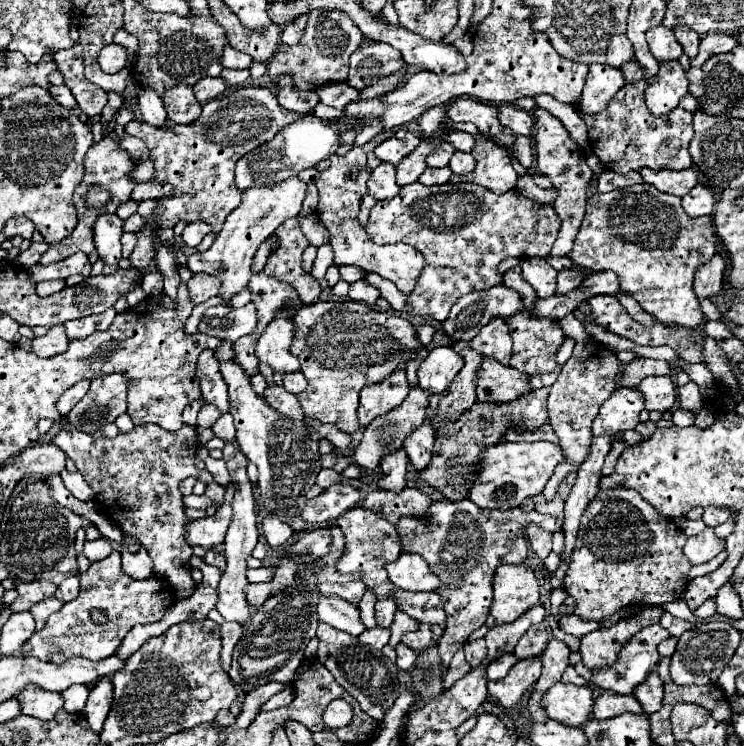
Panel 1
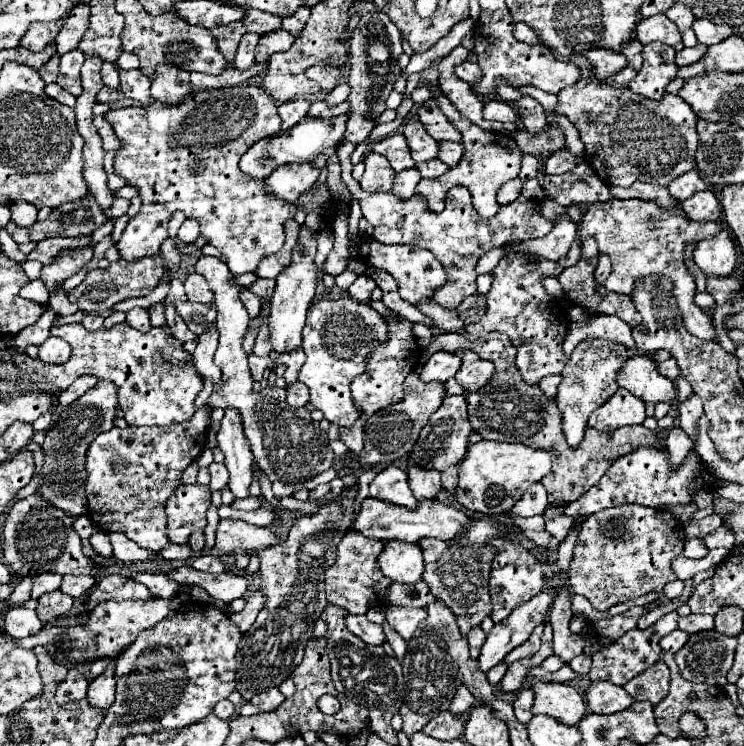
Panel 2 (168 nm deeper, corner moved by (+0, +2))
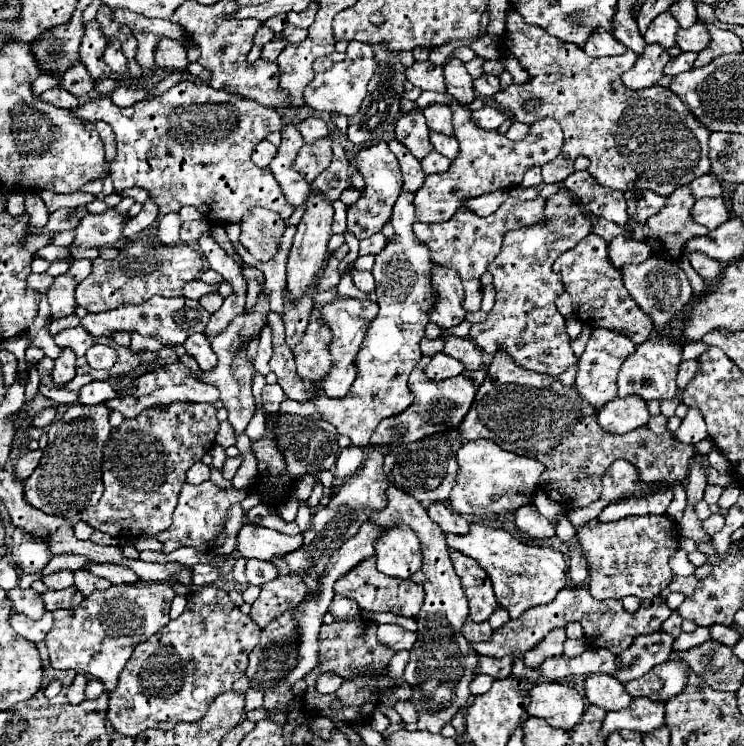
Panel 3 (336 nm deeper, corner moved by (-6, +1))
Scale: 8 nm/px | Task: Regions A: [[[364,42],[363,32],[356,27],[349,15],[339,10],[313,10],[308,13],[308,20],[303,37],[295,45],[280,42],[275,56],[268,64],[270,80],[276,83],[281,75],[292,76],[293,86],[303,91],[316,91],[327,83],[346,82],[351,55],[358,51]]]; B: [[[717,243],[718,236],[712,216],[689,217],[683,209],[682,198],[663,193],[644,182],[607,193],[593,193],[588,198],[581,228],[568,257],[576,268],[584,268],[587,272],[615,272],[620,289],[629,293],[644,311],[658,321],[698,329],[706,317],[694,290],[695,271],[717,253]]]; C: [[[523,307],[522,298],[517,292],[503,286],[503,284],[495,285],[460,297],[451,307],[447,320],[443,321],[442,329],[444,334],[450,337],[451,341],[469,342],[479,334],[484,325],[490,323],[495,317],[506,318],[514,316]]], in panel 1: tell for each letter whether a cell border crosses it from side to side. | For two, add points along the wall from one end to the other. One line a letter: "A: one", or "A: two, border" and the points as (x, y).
A: one
B: one
C: one

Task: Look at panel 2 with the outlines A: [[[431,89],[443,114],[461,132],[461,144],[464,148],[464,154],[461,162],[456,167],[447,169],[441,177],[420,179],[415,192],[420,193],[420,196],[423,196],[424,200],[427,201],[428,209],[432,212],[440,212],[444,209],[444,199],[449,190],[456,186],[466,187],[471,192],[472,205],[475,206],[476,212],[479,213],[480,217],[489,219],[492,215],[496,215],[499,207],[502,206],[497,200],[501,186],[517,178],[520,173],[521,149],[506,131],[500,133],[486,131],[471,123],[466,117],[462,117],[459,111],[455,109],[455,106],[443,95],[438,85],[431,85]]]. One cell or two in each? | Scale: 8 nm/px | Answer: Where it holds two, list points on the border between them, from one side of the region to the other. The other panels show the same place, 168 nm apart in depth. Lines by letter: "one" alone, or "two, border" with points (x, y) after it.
A: one

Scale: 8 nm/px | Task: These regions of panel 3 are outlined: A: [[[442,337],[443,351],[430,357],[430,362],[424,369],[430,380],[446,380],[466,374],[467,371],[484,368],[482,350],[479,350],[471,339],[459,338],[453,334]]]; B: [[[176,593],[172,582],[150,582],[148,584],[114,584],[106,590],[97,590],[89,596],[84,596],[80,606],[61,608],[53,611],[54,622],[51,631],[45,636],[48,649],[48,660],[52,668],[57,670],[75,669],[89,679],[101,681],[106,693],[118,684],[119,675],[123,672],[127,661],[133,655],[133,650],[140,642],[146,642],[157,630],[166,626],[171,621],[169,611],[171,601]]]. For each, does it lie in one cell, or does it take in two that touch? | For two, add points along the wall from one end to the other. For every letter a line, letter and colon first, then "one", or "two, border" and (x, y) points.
A: two, border (441, 351), (456, 358), (464, 366), (465, 371)
B: one

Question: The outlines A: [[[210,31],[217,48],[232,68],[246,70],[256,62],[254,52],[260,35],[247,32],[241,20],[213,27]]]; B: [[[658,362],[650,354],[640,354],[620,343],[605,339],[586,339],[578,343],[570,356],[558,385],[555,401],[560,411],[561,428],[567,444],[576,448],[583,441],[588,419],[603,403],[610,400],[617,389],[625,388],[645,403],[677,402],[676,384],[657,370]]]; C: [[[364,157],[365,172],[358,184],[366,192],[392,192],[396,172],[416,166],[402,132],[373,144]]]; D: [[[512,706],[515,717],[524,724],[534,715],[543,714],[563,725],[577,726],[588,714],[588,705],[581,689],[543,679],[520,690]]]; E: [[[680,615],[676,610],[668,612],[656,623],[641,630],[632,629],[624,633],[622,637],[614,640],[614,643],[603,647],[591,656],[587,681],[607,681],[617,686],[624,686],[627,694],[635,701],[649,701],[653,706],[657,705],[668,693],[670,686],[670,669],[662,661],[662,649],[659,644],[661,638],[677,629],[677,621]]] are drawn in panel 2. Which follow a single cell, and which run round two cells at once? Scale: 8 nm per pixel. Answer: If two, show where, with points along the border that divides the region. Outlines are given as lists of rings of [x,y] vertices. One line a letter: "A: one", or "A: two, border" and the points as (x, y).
A: two, border (246, 31), (239, 39), (231, 63)
B: two, border (633, 352), (615, 376), (619, 387)
C: two, border (372, 151), (382, 154), (395, 172)
D: two, border (532, 685), (534, 695), (530, 710), (533, 715)
E: two, border (661, 660), (657, 660), (623, 685)

